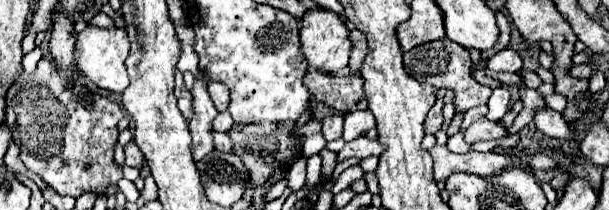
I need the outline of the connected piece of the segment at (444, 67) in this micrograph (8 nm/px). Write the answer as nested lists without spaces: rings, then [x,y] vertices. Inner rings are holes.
[[[448,38],[420,44],[420,46],[408,50],[404,54],[404,68],[412,78],[416,78],[418,82],[428,82],[428,84],[432,84],[436,88],[452,88],[456,92],[454,106],[456,106],[458,112],[466,112],[466,110],[470,110],[470,108],[474,108],[478,104],[488,104],[488,98],[492,94],[492,88],[480,86],[472,78],[470,66],[472,66],[470,54],[460,44],[456,44],[456,42],[448,40]]]

